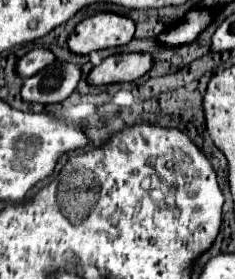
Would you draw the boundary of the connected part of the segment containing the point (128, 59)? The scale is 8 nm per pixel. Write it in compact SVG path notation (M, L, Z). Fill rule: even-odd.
M147 52L133 54L113 54L105 58L87 76L89 84L111 84L111 82L133 82L149 72L153 66L153 56Z

